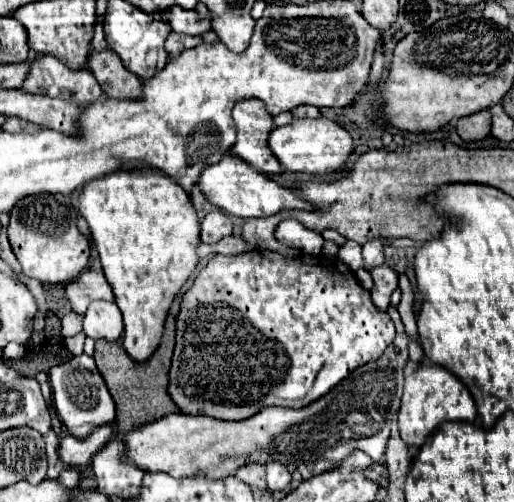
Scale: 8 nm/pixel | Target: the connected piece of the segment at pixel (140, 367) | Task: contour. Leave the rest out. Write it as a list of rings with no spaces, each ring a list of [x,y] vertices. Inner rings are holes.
[[[174,315],[166,317],[166,325],[164,325],[164,335],[162,335],[162,343],[160,347],[154,351],[154,357],[138,363],[134,361],[126,349],[120,345],[120,341],[110,343],[106,339],[100,339],[96,343],[96,353],[94,353],[94,361],[98,371],[102,373],[108,391],[116,403],[118,415],[116,415],[116,431],[118,433],[128,433],[134,427],[140,427],[152,419],[158,419],[162,415],[168,413],[178,413],[178,407],[174,405],[174,401],[170,399],[166,387],[168,387],[168,369],[170,369],[170,359],[172,359],[172,349],[174,349]]]

